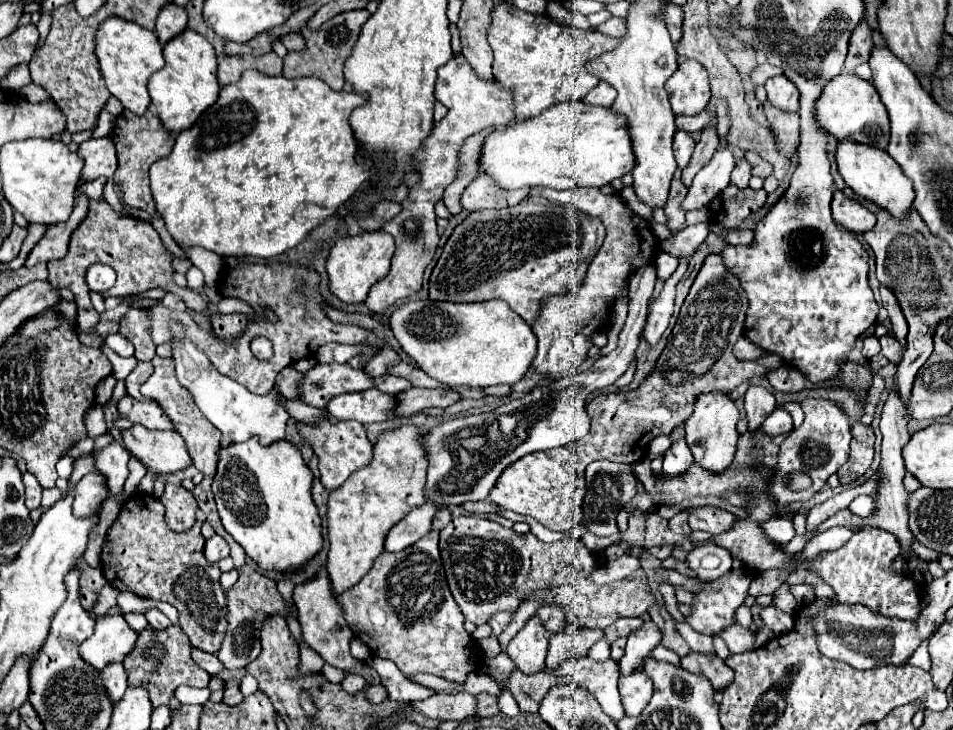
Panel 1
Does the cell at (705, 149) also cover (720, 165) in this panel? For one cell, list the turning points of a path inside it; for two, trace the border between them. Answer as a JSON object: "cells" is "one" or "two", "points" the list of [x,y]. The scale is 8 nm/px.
{"cells":"two","points":[[688,189],[691,187],[691,184],[693,183],[695,176],[711,161],[713,154],[715,154],[715,152],[720,147]]}

